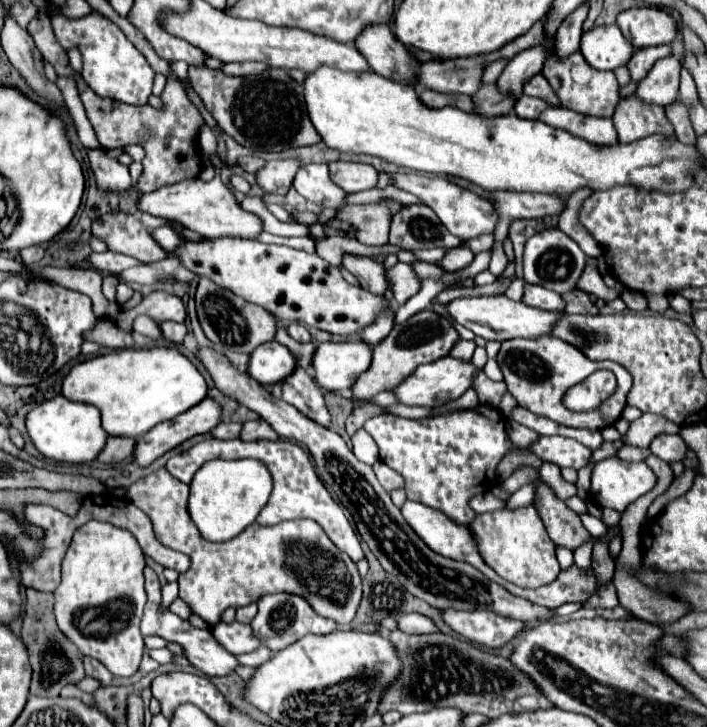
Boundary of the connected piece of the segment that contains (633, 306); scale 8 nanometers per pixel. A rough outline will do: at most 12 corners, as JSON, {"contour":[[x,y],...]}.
{"contour":[[622,291],[630,311],[644,311],[646,299],[638,291]]}

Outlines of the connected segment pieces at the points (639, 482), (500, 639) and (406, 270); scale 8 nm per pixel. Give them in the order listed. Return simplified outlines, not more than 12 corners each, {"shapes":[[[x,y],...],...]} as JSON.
{"shapes":[[[610,457],[594,465],[590,495],[624,511],[648,493],[646,463]],[[442,611],[444,621],[482,647],[502,647],[522,621],[486,611]],[[406,263],[388,269],[394,301],[404,305],[420,291],[420,281]]]}

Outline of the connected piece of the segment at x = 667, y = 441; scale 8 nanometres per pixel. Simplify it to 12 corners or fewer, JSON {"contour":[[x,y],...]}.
{"contour":[[662,433],[650,443],[666,463],[684,459],[686,443],[680,435]]}

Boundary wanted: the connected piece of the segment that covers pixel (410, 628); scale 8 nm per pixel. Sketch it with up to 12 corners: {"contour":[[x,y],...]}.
{"contour":[[420,613],[398,617],[404,633],[436,633],[434,621]]}

